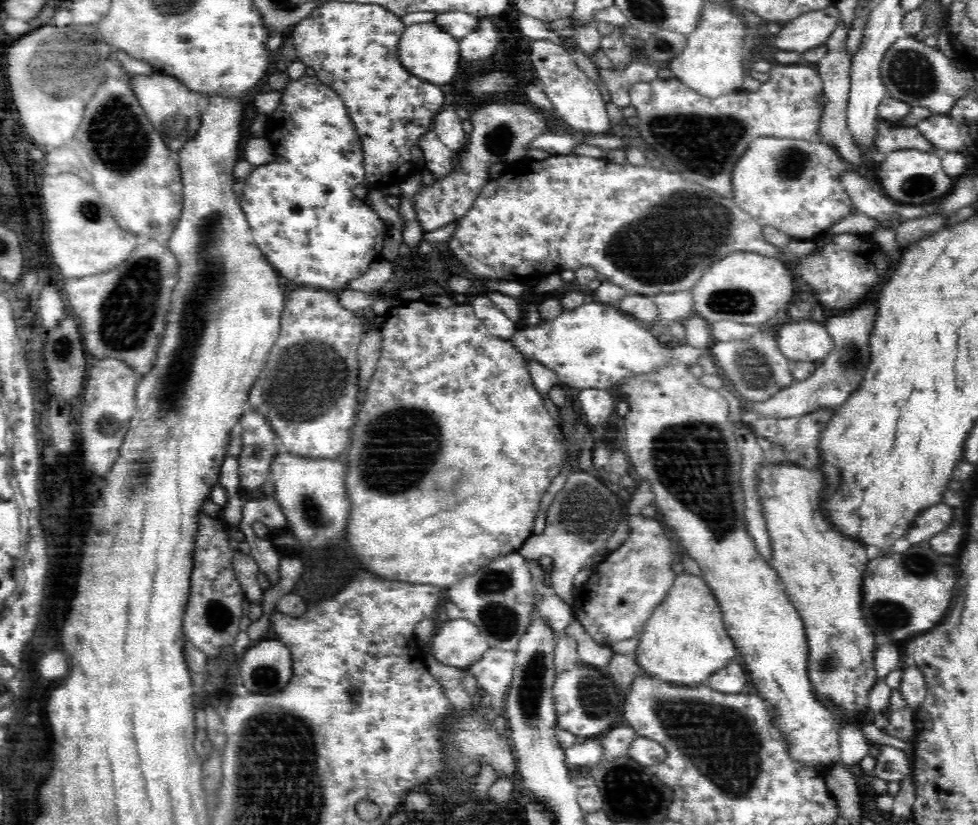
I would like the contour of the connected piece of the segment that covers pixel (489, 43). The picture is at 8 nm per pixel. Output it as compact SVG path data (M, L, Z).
M478 17L475 26L458 40L459 54L468 60L488 58L499 44L500 34L489 17Z

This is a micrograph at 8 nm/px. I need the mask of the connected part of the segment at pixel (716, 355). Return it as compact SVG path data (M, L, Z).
M762 327L760 334L756 334L752 340L746 342L717 342L713 341L708 347L710 357L716 363L717 368L722 368L724 374L730 378L745 403L761 405L776 397L789 385L793 385L794 378L792 362L780 354L776 346L772 330Z

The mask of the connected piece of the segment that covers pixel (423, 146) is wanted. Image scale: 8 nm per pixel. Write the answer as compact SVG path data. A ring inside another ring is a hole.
M430 130L423 134L418 141L418 148L423 153L427 168L438 178L451 167L456 152L448 148L438 135Z

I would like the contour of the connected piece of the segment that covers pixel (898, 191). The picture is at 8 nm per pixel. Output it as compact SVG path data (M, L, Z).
M901 150L892 152L884 156L878 168L878 180L884 194L892 200L896 200L899 205L926 206L926 204L936 204L940 202L955 188L957 179L946 176L943 172L939 154L934 150Z

